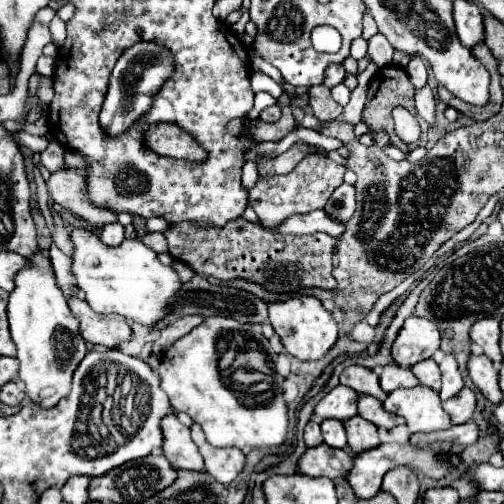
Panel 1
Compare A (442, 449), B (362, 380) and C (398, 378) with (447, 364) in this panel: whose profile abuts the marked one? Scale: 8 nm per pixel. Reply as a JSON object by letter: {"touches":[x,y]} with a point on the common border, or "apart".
{"A":"apart","B":"apart","C":"apart"}

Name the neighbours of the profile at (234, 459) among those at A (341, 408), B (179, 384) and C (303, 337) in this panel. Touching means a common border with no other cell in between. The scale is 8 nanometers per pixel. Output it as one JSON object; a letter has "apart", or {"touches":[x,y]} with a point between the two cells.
{"A":"apart","B":{"touches":[210,443]},"C":"apart"}

